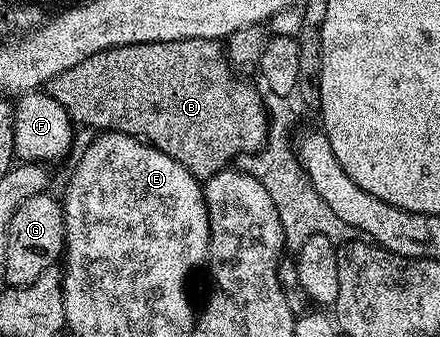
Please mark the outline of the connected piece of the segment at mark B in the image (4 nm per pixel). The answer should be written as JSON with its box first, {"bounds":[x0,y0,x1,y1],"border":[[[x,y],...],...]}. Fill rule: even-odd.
{"bounds":[48,39,270,181],"border":[[[185,39],[163,43],[137,43],[92,53],[88,61],[72,65],[62,75],[52,77],[48,94],[69,113],[75,124],[95,127],[95,132],[119,131],[144,139],[156,149],[168,153],[199,181],[227,170],[240,155],[252,155],[266,145],[270,116],[266,114],[264,95],[250,83],[237,79],[226,48],[216,39]]]}

